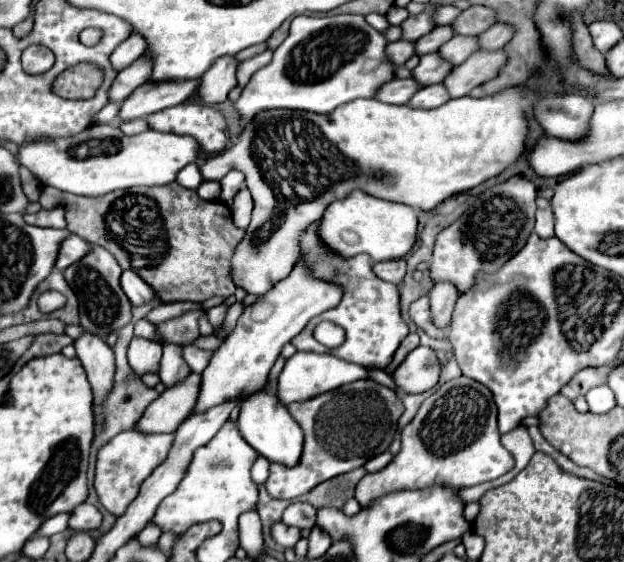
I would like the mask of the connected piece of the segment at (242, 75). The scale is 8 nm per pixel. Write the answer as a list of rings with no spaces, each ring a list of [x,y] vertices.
[[[265,50],[263,54],[259,54],[259,56],[251,58],[251,60],[241,62],[239,68],[237,68],[237,86],[243,88],[249,82],[249,78],[253,76],[253,72],[257,72],[259,68],[263,68],[263,66],[267,66],[271,62],[271,56],[273,56],[273,52]]]

